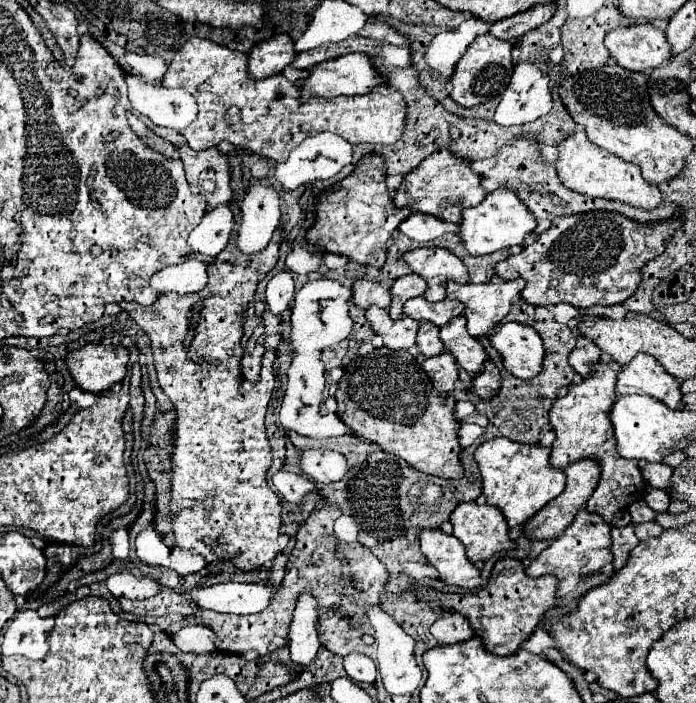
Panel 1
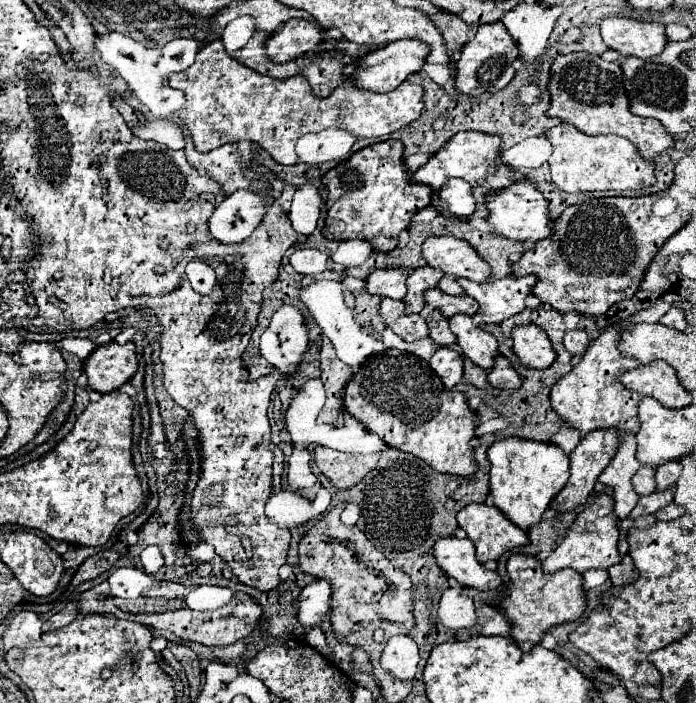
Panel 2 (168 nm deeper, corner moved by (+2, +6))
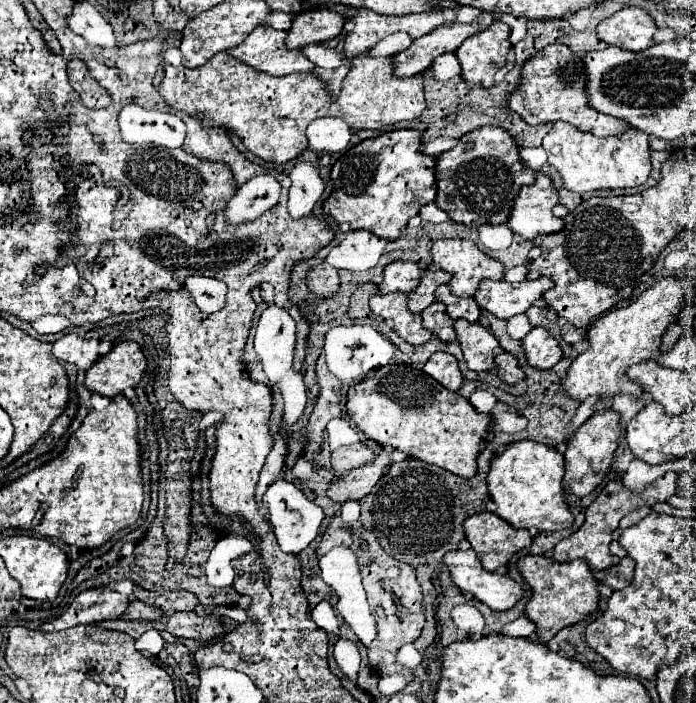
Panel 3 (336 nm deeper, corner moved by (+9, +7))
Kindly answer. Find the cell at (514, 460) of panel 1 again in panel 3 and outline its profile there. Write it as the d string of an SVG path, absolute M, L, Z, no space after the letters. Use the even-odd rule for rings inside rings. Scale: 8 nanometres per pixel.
M522 440L506 446L506 450L492 458L488 474L488 492L496 502L496 514L514 528L526 530L564 530L574 522L572 512L564 500L562 488L564 476L564 456L550 446Z

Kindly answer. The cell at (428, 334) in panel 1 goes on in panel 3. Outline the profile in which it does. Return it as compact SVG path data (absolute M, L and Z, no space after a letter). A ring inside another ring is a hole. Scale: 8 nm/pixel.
M434 302L432 306L428 306L422 312L424 318L424 328L428 328L434 336L438 336L442 342L454 342L456 334L454 334L454 320L448 316L446 306L442 302Z

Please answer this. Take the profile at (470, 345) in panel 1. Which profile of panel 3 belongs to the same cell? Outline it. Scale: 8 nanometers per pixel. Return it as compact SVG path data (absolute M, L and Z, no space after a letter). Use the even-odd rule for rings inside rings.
M456 320L454 330L458 334L458 342L464 352L466 366L470 370L494 370L496 368L496 354L500 350L498 340L492 336L490 330L486 330L478 322L468 322L468 320Z

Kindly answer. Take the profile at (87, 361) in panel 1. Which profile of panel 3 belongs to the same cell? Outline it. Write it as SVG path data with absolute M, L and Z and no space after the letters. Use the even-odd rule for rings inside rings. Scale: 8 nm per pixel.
M120 342L86 372L90 392L114 398L126 388L138 386L146 370L146 358L136 342Z

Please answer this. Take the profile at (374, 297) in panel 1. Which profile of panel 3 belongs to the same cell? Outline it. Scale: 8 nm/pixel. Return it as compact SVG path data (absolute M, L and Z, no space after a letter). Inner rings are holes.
M396 260L384 268L384 282L378 284L380 294L392 294L392 292L412 292L420 278L424 274L424 268L420 268L416 262L410 260Z

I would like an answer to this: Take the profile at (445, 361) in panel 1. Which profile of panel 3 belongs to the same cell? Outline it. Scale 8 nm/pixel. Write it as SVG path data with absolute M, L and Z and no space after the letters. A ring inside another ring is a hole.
M446 352L432 354L424 366L424 372L452 392L456 392L464 380L460 374L460 368L458 368L458 360Z

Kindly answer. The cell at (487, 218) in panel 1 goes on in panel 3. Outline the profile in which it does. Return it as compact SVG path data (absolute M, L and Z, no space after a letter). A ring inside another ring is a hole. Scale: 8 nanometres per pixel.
M538 174L532 186L522 186L508 220L508 228L526 240L556 234L564 226L564 220L552 214L552 208L558 204L558 190L554 188L552 178Z

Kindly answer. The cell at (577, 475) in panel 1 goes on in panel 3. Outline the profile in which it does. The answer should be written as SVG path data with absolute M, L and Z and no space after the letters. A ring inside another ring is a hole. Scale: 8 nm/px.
M600 410L594 412L568 440L568 450L564 454L566 458L566 474L564 474L564 490L576 496L588 496L608 474L612 466L614 452L618 448L622 434L620 426L620 414L616 410Z

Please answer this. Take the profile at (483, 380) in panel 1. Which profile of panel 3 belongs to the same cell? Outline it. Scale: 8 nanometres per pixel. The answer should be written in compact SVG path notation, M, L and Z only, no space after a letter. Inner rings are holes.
M502 352L496 356L496 372L500 380L504 380L506 384L516 384L518 380L526 378L518 366L518 360L508 352Z

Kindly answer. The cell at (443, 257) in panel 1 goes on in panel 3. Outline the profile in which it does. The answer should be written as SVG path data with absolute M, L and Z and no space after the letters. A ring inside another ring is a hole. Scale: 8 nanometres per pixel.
M436 240L432 260L454 276L450 288L456 296L474 296L486 278L504 280L504 264L484 254L472 240Z

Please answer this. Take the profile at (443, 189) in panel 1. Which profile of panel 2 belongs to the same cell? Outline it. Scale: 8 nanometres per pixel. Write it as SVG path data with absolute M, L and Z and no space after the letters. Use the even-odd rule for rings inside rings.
M461 131L457 135L453 135L423 167L419 167L413 175L411 175L411 181L413 183L423 183L427 187L431 187L431 195L433 195L433 207L439 207L435 205L437 201L437 193L441 189L441 185L451 179L451 177L459 177L459 179L465 179L471 189L473 189L473 195L477 199L477 211L473 213L475 217L487 217L487 209L485 209L485 195L491 191L491 189L499 189L499 183L501 181L501 189L509 187L509 183L513 183L511 179L511 169L505 167L501 161L499 161L499 137L495 135L487 135L487 133L479 133L479 131Z

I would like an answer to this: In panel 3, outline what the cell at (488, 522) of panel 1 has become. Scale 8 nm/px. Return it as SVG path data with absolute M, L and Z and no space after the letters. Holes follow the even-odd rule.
M492 512L474 514L464 522L466 538L488 572L506 566L510 558L532 544L528 530L516 530Z

